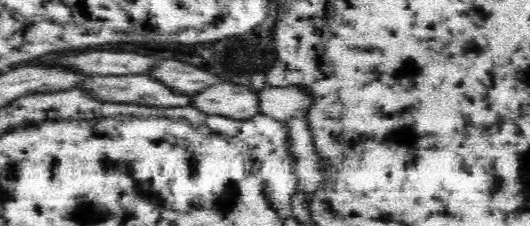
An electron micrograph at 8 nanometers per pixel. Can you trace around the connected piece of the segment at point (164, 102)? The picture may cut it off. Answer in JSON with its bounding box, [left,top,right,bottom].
[83,76,191,106]

